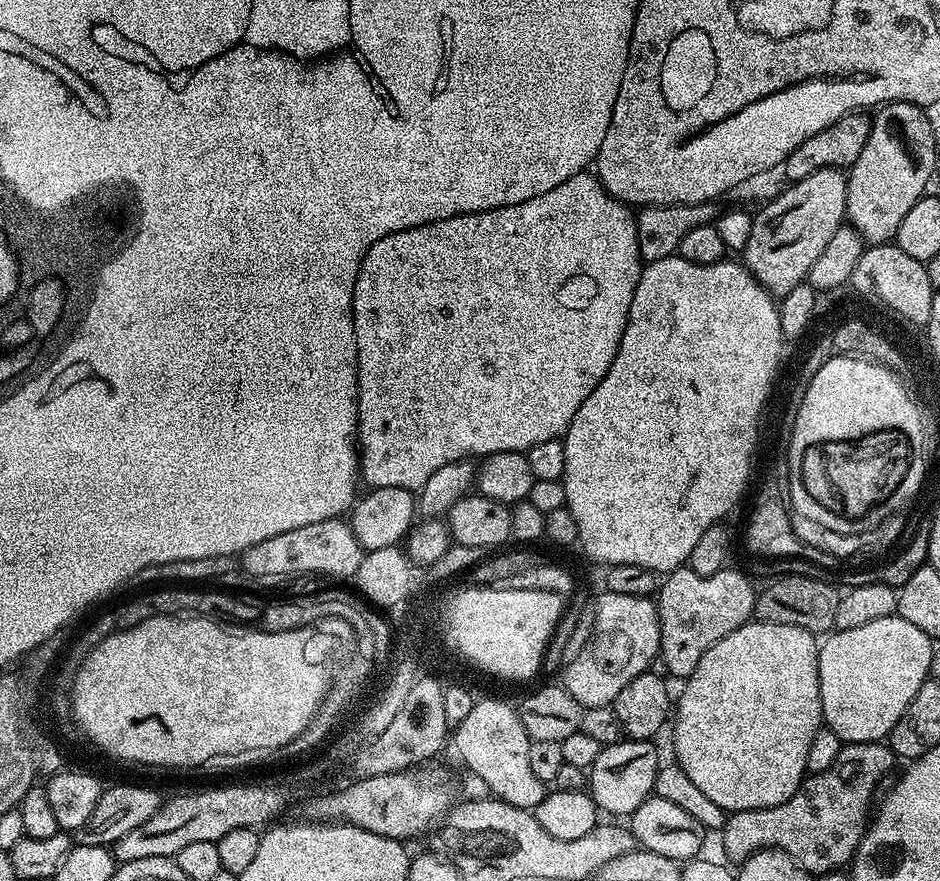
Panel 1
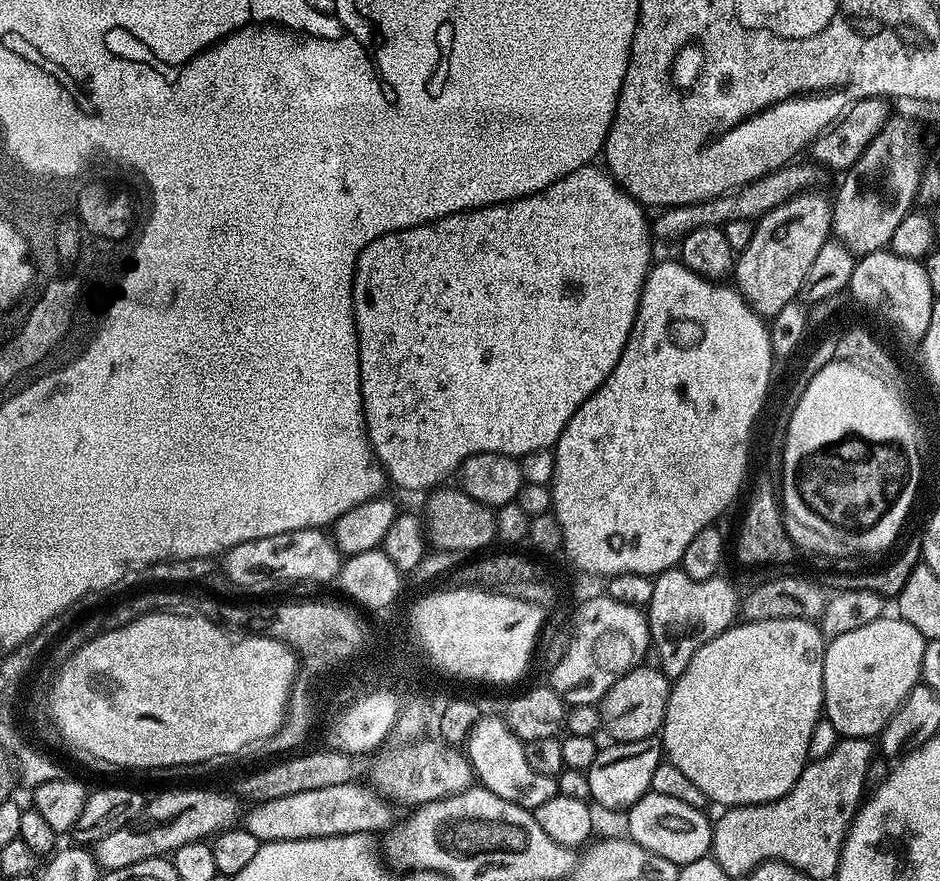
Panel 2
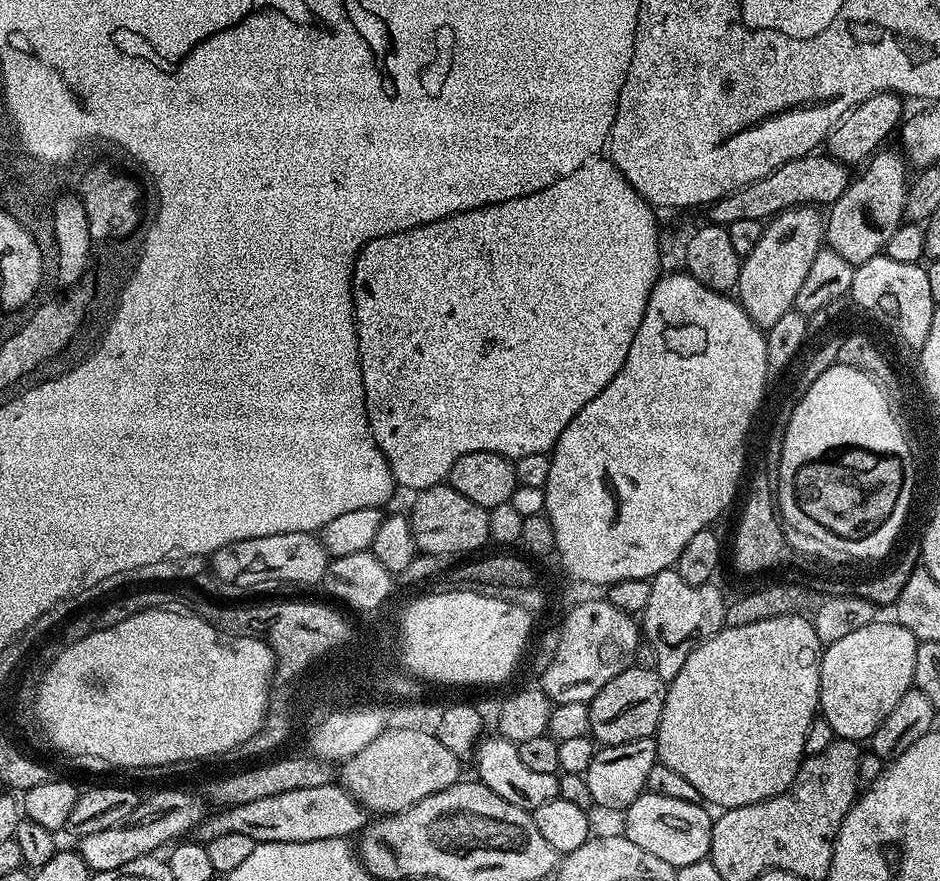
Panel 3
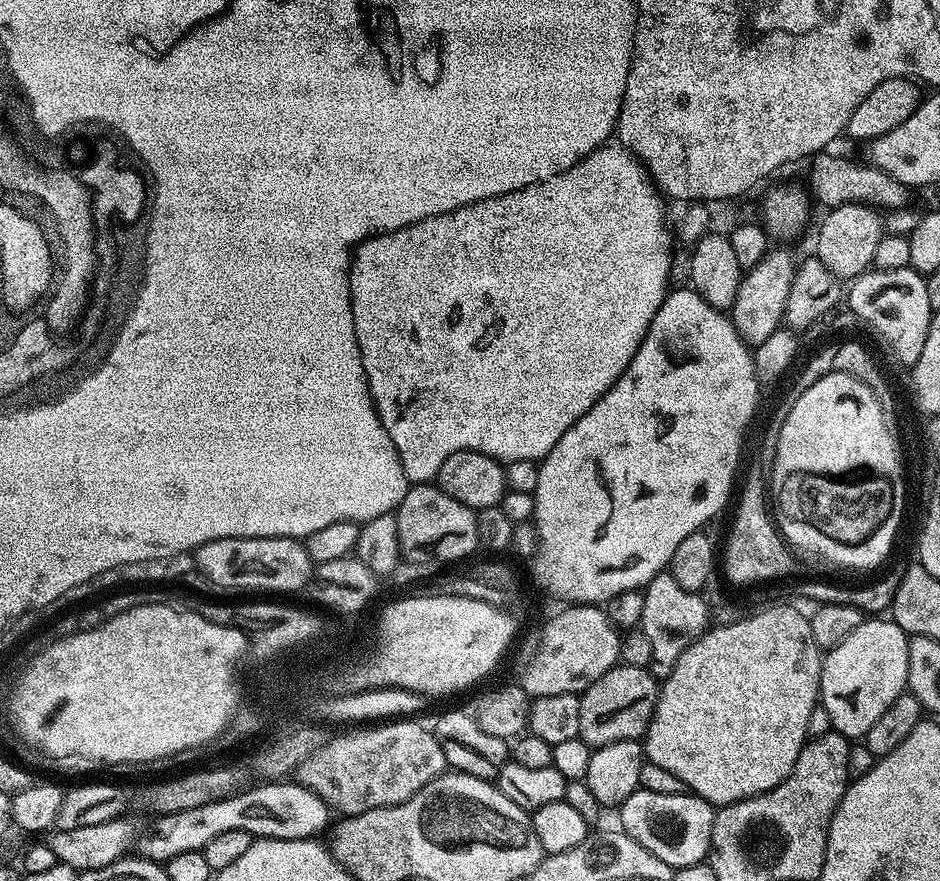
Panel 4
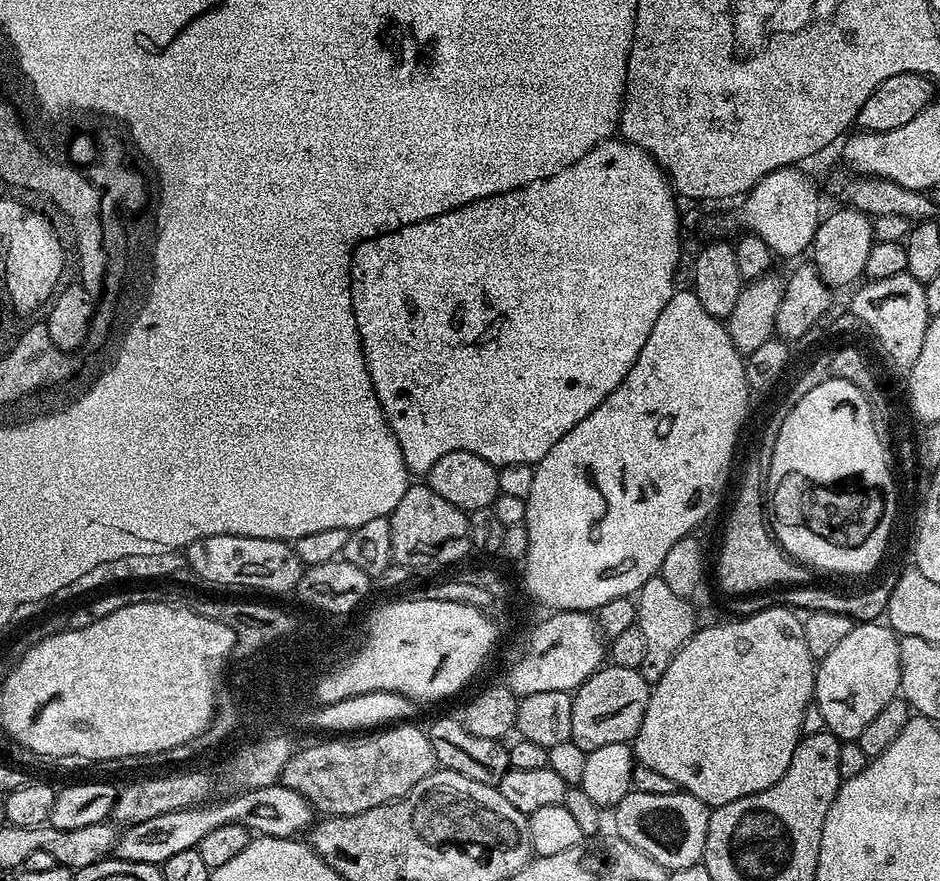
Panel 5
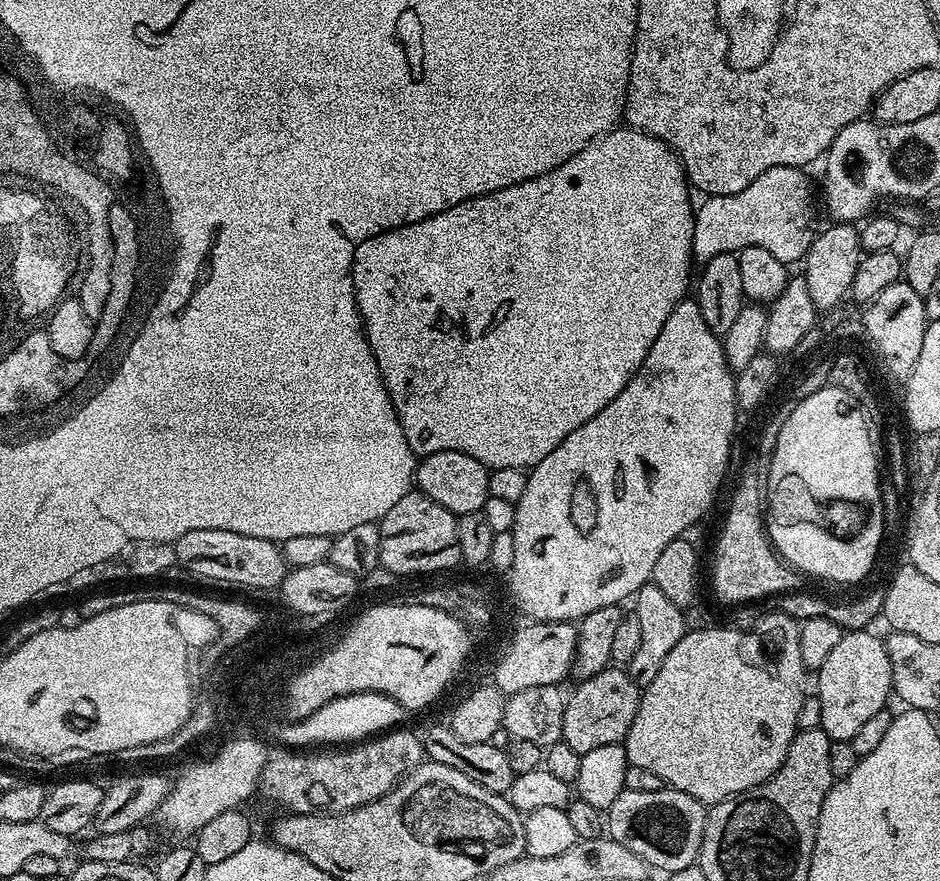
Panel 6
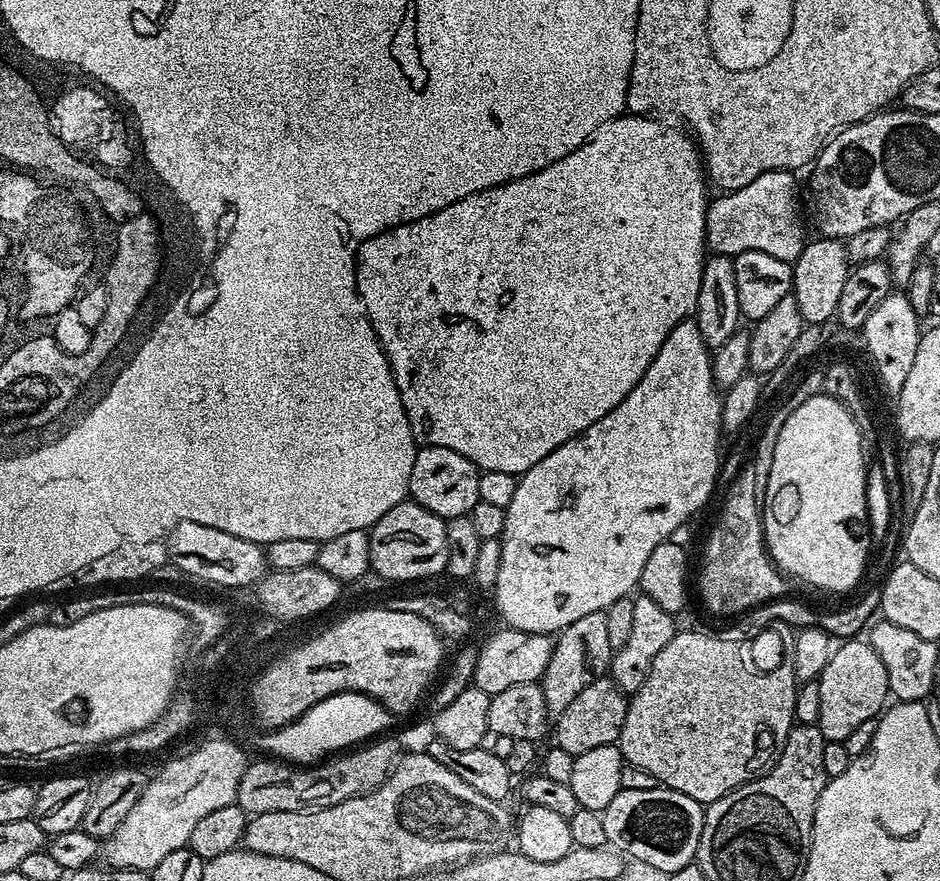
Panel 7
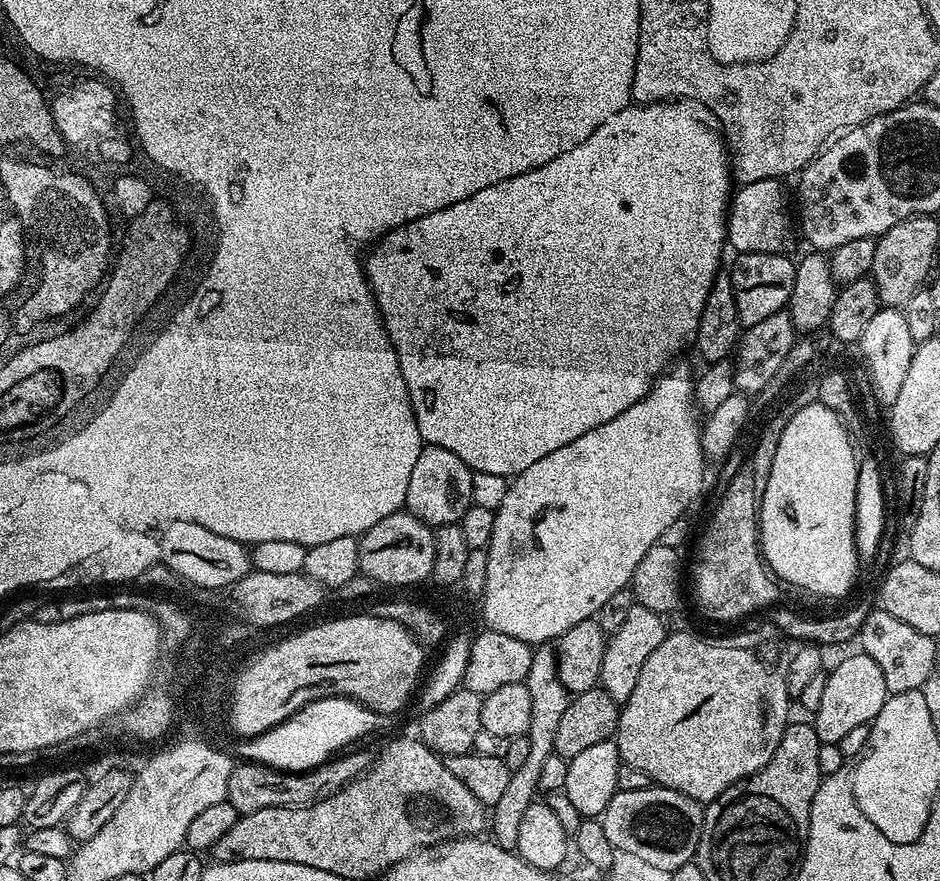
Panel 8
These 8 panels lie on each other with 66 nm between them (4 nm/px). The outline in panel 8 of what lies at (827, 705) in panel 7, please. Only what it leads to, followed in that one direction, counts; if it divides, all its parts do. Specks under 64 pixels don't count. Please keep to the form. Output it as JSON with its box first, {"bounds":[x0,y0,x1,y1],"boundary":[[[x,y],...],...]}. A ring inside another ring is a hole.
{"bounds":[814,651,890,744],"boundary":[[[862,651],[853,652],[853,656],[838,661],[836,669],[828,672],[826,691],[814,714],[814,727],[821,744],[839,744],[848,731],[863,724],[871,725],[878,710],[882,710],[882,706],[888,701],[890,693],[878,662],[874,662],[874,658]]]}

